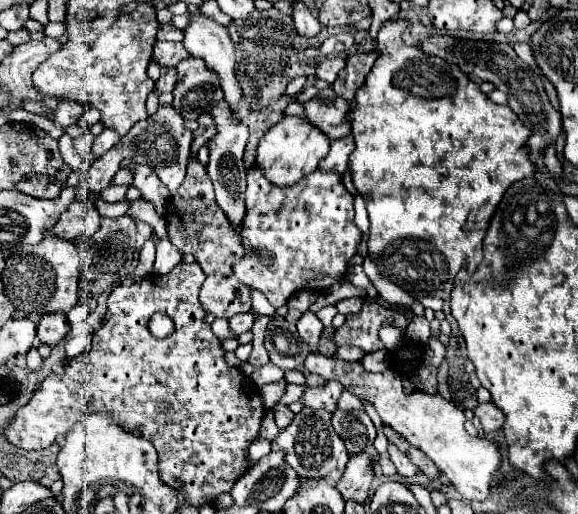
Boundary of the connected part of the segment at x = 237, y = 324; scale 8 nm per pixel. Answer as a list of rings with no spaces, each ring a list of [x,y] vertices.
[[[247,313],[247,315],[239,315],[239,317],[231,317],[231,319],[229,319],[229,327],[231,327],[233,335],[235,335],[235,337],[239,337],[241,333],[251,331],[253,321],[255,321],[255,319],[251,317],[251,313]]]

